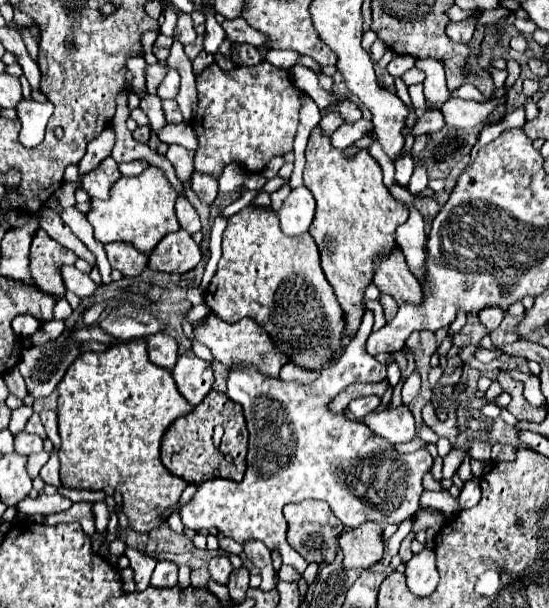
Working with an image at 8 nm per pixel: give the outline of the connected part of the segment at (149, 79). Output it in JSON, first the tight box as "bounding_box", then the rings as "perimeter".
{"bounding_box":[145,63,167,93],"perimeter":[[[155,63],[155,65],[147,65],[147,69],[145,69],[145,73],[147,73],[147,77],[145,77],[147,93],[155,93],[155,91],[157,91],[157,85],[163,81],[165,71],[167,71],[165,65],[159,65],[159,63]]]}

